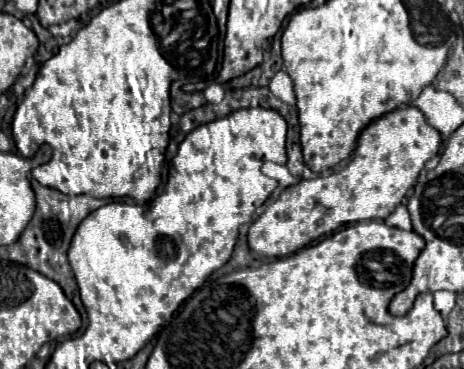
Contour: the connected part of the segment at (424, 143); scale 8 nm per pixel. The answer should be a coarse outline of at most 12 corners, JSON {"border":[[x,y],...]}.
{"border":[[414,106],[362,130],[344,170],[282,190],[248,230],[280,258],[384,220],[440,134]]}

